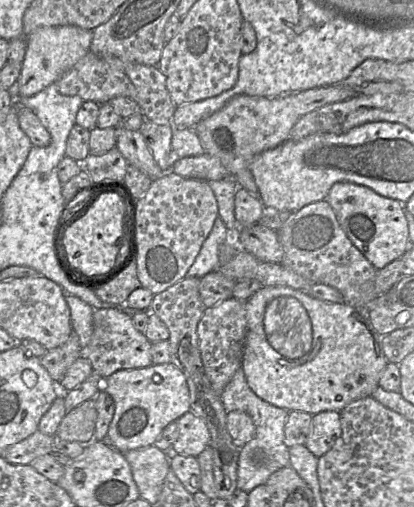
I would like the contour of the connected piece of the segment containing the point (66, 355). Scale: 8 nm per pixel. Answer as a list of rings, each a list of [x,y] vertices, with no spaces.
[[[72,331],[68,340],[54,349],[50,349],[40,358],[41,364],[53,380],[61,382],[68,368],[82,355],[79,337]]]

